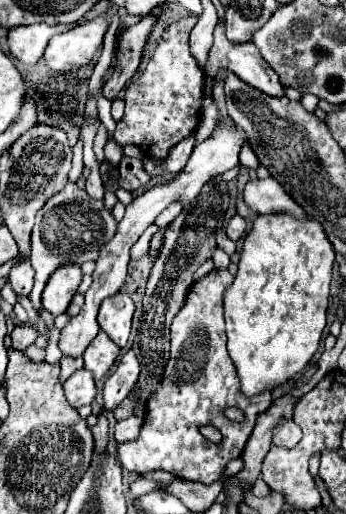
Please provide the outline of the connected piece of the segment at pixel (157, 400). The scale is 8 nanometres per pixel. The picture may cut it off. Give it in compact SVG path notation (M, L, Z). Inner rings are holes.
M212 270L190 286L186 302L170 326L170 360L158 392L146 404L140 436L134 442L118 446L118 460L122 468L136 474L166 470L176 478L212 484L220 478L226 464L242 454L256 424L256 416L270 408L270 392L262 392L254 398L240 394L238 376L226 352L222 294L232 280L234 276L228 270ZM228 406L238 406L244 412L244 420L230 422L222 414L222 410ZM206 424L220 430L222 442L214 444L200 434L200 426Z

